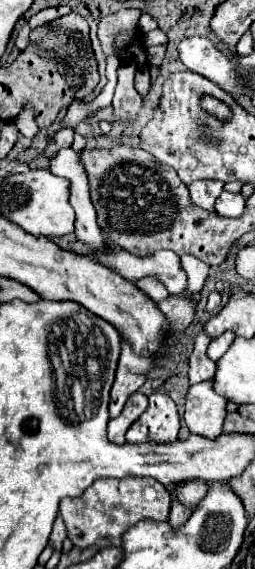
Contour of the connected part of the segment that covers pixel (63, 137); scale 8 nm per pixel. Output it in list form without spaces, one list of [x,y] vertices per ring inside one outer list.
[[[64,128],[64,130],[60,130],[60,132],[56,134],[54,146],[52,146],[52,148],[46,148],[44,152],[48,154],[48,158],[52,158],[52,156],[56,156],[56,152],[58,152],[62,146],[70,146],[70,144],[72,144],[72,138],[74,138],[74,130],[72,130],[72,128]]]

